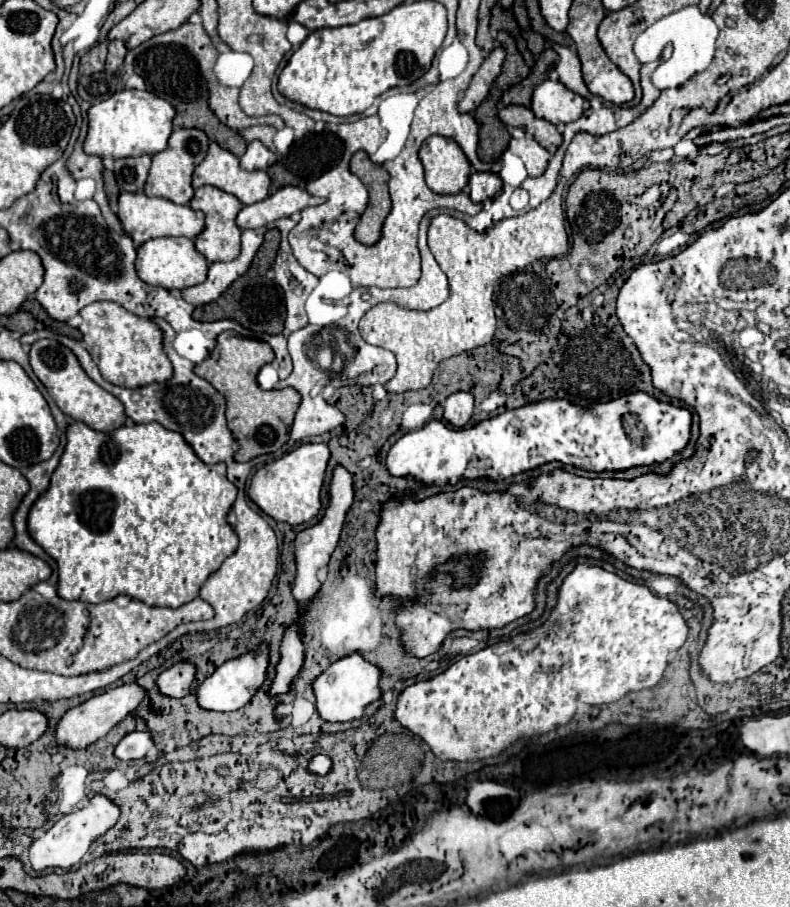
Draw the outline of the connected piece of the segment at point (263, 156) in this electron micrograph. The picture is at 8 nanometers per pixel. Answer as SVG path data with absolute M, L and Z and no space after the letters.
M252 141L246 149L246 153L240 157L240 165L248 171L268 169L274 163L276 163L276 155L268 147L264 147L260 141Z

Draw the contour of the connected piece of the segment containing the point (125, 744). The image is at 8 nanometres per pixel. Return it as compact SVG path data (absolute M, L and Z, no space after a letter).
M132 731L128 733L116 747L116 757L120 761L134 761L142 759L148 749L152 747L152 735L148 731Z

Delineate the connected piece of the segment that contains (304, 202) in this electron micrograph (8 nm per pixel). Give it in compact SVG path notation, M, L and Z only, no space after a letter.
M288 185L288 187L278 189L274 195L270 195L268 199L260 201L260 203L242 207L236 221L238 221L240 229L260 229L276 219L290 217L294 213L300 213L306 207L320 205L320 203L324 203L324 201L310 195L306 189Z

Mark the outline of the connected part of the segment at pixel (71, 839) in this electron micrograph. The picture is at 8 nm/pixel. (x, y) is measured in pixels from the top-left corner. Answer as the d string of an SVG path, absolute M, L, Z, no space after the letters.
M96 795L96 797L90 799L88 807L60 817L46 833L42 833L40 837L36 837L30 843L28 857L30 857L32 869L34 871L42 871L42 869L48 869L48 867L52 867L52 869L56 869L56 867L70 869L90 849L90 843L94 839L98 839L102 833L106 833L116 823L118 815L120 815L120 809L108 797Z

